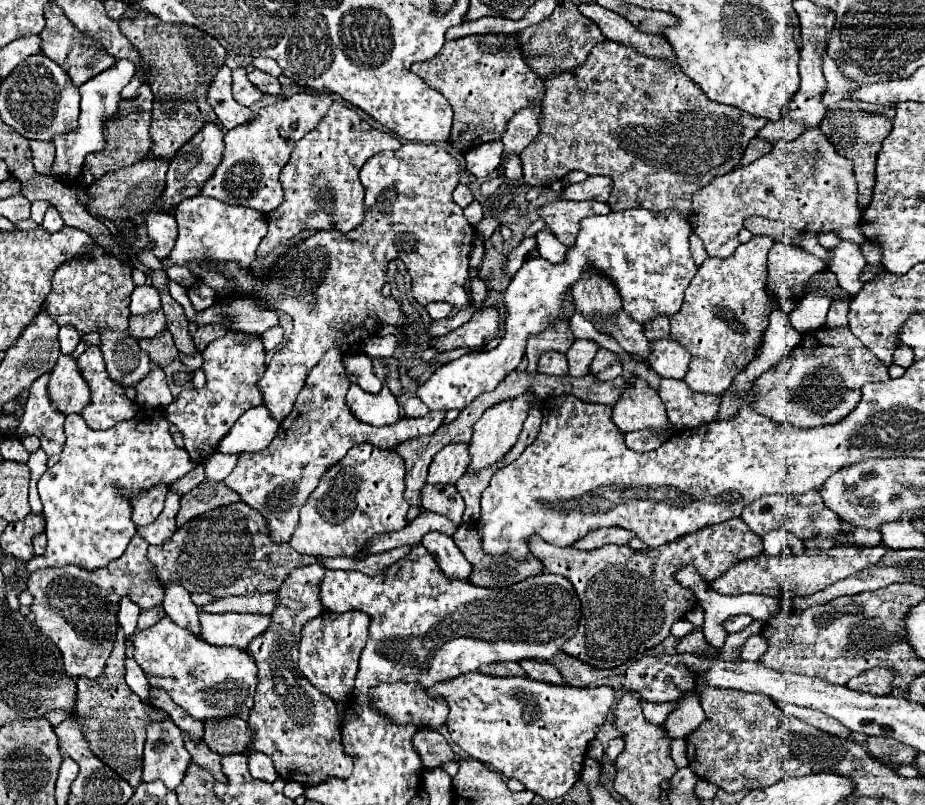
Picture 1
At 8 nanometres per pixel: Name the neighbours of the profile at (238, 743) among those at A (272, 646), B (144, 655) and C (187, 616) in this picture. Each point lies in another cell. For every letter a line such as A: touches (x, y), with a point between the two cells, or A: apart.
A: touches (252, 733)
B: touches (221, 718)
C: apart

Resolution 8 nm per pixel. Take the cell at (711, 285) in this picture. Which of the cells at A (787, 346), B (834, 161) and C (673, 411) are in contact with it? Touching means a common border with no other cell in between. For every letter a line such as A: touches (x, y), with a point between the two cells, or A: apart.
A: touches (755, 354)
B: touches (726, 257)
C: touches (698, 391)

